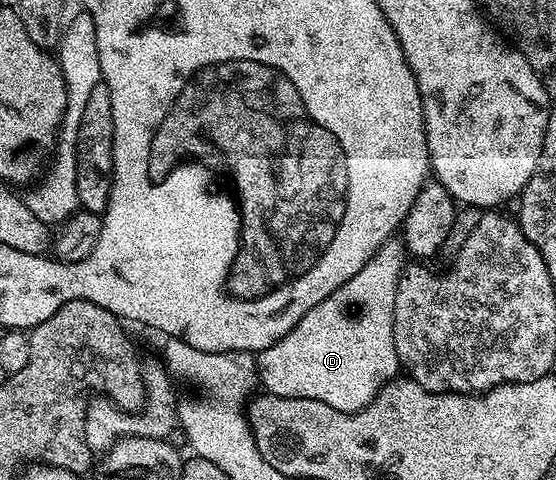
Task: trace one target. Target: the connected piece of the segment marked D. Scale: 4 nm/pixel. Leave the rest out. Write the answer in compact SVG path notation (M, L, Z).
M394 237L385 242L376 253L335 293L331 293L315 309L311 309L273 347L255 355L255 375L260 386L270 395L279 397L303 397L311 401L323 401L331 409L362 411L392 379L398 378L399 364L395 353L395 289L401 280L401 272L407 266L405 244Z

